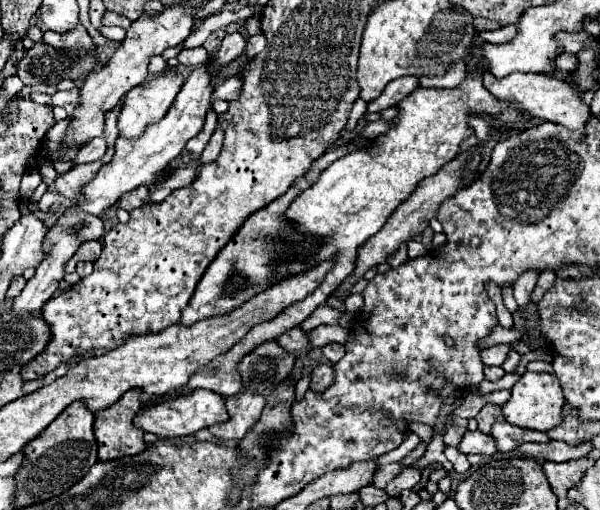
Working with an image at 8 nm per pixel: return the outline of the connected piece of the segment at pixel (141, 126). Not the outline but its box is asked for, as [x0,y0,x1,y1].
[118,73,184,139]

